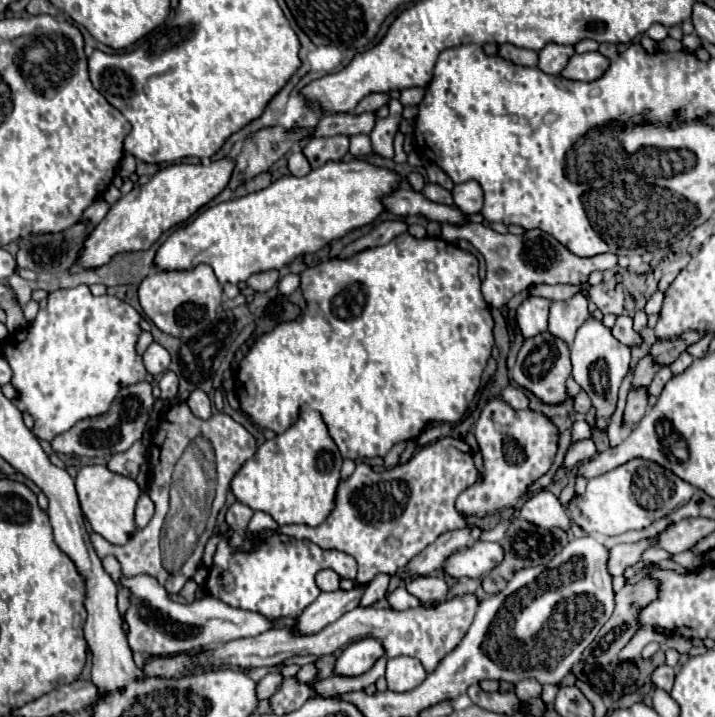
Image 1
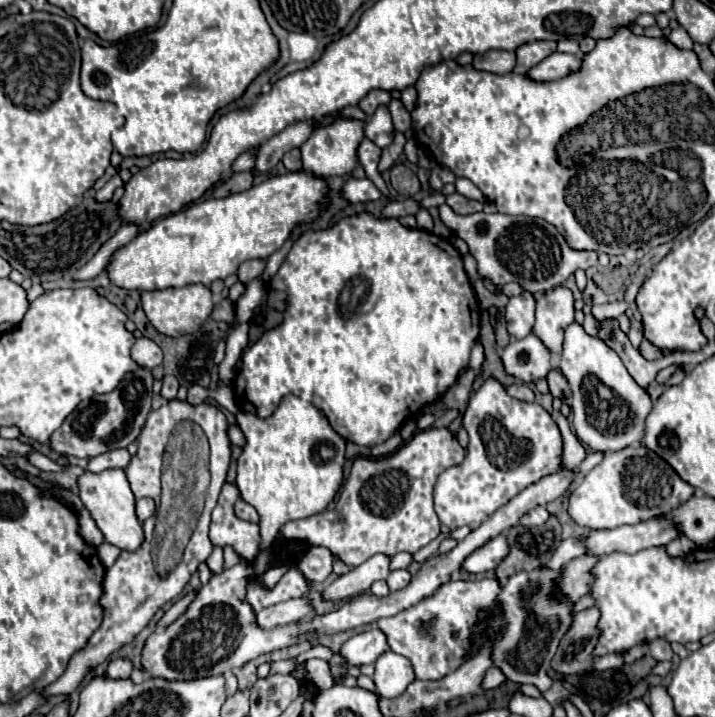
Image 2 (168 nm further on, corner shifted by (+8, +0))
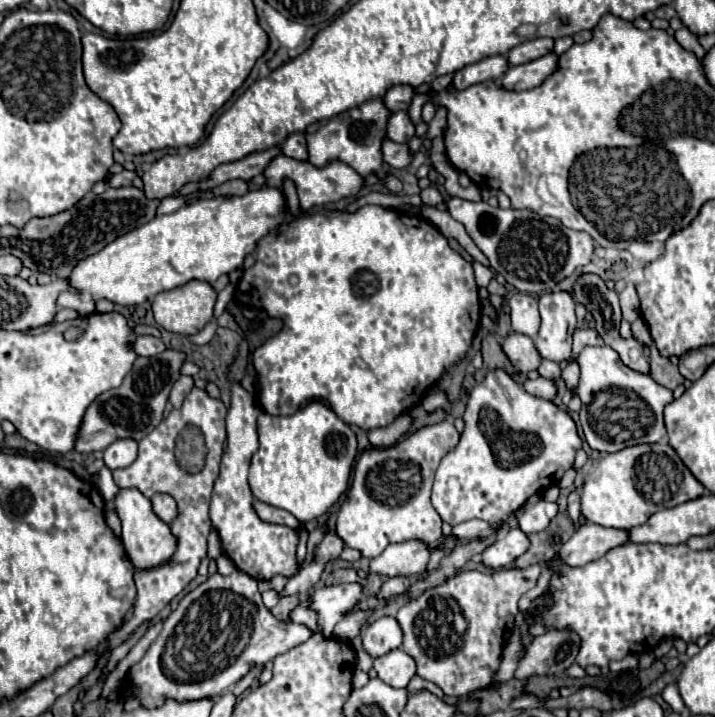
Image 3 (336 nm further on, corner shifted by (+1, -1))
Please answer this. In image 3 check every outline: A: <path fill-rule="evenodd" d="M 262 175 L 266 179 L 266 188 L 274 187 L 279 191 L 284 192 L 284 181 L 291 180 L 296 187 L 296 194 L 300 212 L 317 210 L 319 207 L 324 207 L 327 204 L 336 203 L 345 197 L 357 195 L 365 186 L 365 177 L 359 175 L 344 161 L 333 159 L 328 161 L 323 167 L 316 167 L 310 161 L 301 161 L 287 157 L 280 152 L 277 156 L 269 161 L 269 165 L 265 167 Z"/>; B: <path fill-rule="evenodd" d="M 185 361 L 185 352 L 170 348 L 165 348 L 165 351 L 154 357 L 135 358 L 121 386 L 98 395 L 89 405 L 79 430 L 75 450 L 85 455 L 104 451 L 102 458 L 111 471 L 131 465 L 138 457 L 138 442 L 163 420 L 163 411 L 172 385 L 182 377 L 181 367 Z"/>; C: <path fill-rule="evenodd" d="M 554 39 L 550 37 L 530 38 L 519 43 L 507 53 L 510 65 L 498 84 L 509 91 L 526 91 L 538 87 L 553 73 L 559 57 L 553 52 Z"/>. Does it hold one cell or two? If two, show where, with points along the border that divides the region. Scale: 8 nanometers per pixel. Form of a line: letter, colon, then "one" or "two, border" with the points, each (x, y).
A: one
B: two, border (138, 441), (134, 438), (117, 438), (103, 450)
C: two, border (551, 52), (527, 62), (510, 66)

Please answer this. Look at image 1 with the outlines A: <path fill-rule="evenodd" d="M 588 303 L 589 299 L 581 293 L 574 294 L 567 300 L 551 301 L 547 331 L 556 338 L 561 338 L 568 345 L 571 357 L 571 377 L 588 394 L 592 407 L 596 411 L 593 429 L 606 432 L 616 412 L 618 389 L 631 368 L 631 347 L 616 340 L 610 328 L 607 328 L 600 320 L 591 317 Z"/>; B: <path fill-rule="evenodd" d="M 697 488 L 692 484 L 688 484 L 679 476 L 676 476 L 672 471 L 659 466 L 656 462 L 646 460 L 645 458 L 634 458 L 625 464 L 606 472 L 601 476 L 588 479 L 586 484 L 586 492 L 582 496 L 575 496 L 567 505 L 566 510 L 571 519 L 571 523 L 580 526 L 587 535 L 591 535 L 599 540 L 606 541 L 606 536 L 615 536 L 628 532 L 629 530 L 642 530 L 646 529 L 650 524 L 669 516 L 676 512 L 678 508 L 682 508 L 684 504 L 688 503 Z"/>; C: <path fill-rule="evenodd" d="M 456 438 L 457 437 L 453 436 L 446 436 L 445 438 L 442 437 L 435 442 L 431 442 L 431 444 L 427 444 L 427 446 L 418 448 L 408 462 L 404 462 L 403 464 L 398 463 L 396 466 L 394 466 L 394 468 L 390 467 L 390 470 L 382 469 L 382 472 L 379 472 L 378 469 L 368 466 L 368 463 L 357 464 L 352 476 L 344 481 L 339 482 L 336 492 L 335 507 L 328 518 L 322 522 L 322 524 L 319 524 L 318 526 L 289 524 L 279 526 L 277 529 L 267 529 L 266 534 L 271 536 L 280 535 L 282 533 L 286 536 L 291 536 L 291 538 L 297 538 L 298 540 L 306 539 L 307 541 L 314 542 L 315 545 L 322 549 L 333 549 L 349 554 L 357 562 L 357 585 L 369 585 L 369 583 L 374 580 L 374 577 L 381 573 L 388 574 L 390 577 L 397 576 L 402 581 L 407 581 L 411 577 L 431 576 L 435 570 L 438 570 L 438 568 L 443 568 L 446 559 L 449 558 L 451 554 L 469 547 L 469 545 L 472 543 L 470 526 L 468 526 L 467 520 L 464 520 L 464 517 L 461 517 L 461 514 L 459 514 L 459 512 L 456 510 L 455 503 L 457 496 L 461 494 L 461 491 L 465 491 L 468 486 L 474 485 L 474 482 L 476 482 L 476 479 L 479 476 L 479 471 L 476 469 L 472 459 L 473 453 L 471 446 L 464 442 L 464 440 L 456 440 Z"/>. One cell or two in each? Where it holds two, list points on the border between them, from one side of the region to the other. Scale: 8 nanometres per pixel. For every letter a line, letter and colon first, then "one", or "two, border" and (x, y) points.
A: two, border (591, 318), (576, 331), (569, 347)
B: one
C: two, border (467, 526), (451, 529), (440, 534), (400, 569), (396, 575)

